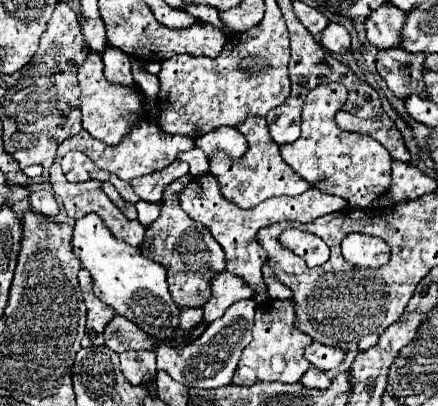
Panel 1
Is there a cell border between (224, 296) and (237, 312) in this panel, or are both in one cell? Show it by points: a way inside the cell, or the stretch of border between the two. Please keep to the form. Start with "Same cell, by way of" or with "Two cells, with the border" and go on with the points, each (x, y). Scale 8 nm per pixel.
Two cells, with the border (206, 325), (222, 317), (232, 303), (252, 298)

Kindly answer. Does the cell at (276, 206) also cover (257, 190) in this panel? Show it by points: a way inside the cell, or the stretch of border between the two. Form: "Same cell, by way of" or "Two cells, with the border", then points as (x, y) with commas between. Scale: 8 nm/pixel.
Two cells, with the border (209, 172), (218, 180), (220, 193), (228, 201), (244, 209), (251, 209), (265, 201), (265, 198), (273, 196), (298, 196), (312, 187)

